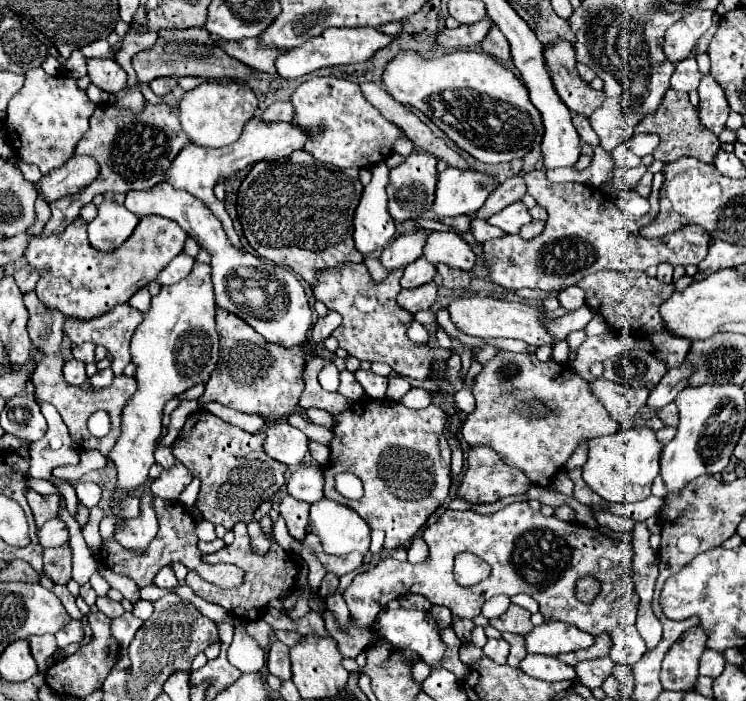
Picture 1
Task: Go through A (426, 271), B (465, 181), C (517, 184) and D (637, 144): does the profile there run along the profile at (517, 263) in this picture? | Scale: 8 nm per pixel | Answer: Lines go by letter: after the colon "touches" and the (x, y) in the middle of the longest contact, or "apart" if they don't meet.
A: apart
B: apart
C: touches (525, 184)
D: apart

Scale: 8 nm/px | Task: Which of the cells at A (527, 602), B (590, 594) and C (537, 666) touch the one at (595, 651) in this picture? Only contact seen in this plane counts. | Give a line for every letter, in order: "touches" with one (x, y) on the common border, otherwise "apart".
A: apart
B: apart
C: touches (563, 661)

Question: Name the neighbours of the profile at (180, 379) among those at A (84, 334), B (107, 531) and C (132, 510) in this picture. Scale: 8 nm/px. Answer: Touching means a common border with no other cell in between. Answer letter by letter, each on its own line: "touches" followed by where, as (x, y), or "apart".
A: touches (132, 336)
B: touches (116, 519)
C: touches (119, 507)

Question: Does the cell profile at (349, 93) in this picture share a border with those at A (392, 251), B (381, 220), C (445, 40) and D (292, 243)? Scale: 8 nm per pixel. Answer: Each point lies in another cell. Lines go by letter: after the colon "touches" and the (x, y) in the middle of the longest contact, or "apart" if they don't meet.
A: apart
B: touches (377, 163)
C: apart
D: touches (329, 163)

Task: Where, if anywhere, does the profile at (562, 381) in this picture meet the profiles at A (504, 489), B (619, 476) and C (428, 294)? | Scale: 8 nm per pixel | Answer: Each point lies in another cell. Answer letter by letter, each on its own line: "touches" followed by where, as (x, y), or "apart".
A: touches (504, 460)
B: touches (605, 435)
C: apart

